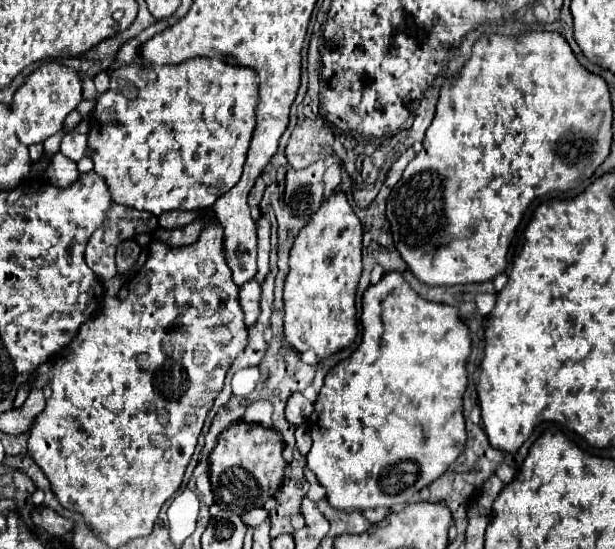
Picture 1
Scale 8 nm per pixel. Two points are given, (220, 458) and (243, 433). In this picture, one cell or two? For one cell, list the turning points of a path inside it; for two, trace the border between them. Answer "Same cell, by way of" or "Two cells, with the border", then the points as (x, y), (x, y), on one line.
Same cell, by way of (234, 449)

